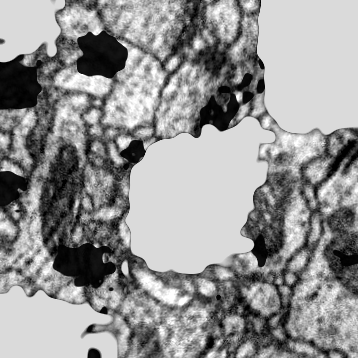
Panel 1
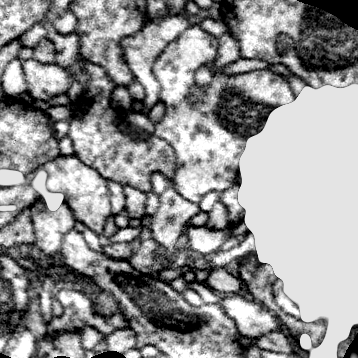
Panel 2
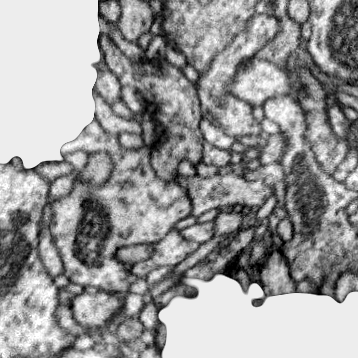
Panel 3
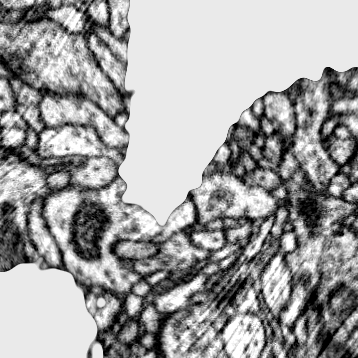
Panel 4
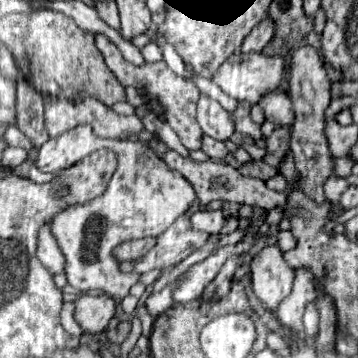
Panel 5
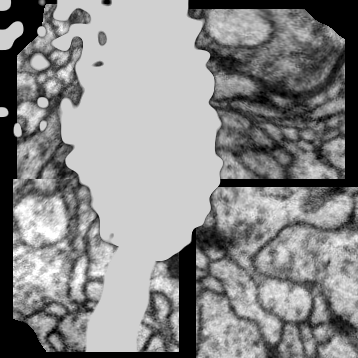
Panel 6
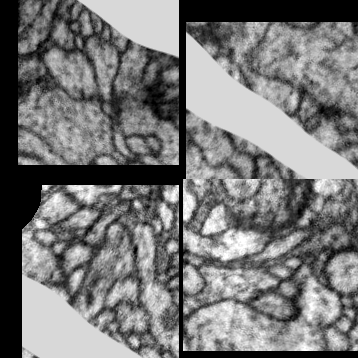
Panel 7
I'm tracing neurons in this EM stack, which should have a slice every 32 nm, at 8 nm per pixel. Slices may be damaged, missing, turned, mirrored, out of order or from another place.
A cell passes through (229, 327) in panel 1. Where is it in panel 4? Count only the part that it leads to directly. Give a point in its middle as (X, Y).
(129, 330)

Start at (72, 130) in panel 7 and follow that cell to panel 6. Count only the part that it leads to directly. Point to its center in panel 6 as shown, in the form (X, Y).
(27, 278)

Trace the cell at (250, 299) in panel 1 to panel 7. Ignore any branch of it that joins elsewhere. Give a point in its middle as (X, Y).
(348, 271)

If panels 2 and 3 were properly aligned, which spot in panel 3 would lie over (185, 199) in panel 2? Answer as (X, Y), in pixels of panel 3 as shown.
(191, 201)

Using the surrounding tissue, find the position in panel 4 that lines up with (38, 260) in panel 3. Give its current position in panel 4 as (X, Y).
(35, 252)

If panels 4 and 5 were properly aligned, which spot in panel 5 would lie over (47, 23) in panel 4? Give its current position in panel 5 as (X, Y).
(57, 12)

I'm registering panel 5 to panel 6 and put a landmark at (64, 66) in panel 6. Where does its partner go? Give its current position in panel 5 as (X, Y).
(343, 194)

